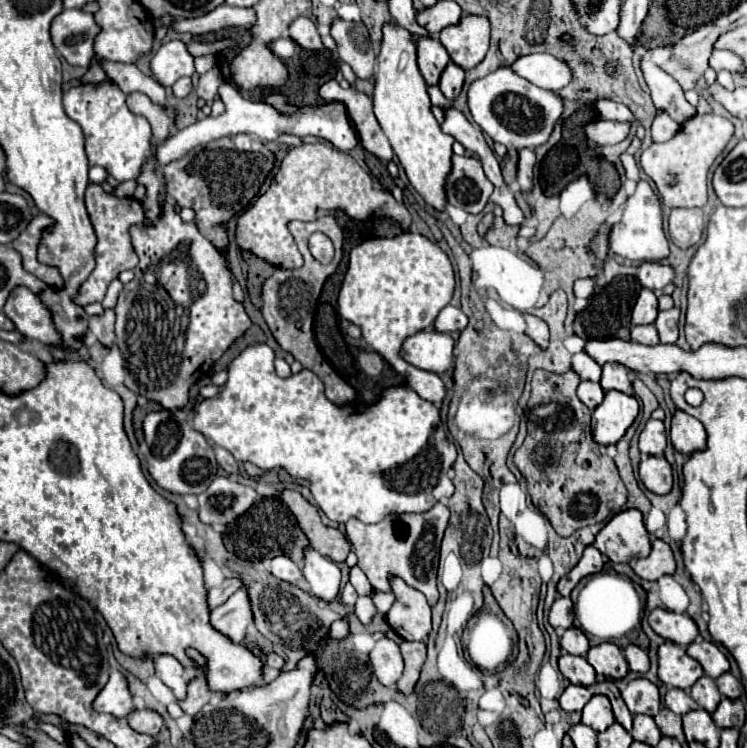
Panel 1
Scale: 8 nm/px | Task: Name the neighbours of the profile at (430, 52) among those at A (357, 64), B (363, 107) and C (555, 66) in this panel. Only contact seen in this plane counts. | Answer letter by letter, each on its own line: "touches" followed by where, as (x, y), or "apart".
A: apart
B: apart
C: apart

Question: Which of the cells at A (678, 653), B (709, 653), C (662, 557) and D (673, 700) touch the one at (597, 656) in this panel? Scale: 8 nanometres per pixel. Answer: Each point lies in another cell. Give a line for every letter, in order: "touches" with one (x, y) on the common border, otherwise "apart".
A: apart
B: apart
C: apart
D: apart

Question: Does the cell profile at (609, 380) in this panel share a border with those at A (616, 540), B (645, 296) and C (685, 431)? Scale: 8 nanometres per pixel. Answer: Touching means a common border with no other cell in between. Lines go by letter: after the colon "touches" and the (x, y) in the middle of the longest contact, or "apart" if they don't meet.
A: apart
B: apart
C: apart

